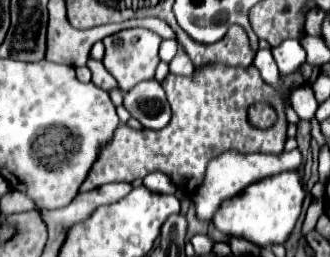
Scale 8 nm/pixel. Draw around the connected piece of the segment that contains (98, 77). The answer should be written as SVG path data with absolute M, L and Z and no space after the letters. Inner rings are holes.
M89 58L89 60L87 60L87 68L91 70L91 82L93 82L95 86L99 86L99 88L103 88L103 90L109 90L109 88L115 88L115 86L117 86L115 78L105 70L103 62Z

